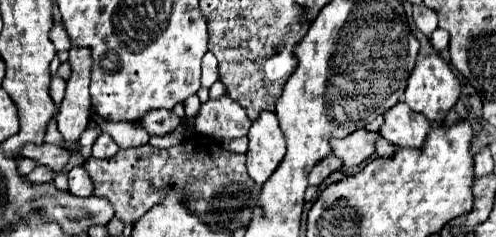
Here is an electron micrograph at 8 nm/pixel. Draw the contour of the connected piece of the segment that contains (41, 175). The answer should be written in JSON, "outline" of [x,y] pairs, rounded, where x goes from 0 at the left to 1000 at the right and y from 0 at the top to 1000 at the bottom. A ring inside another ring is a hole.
{"outline":[[[75,700],[65,726],[48,747],[60,772],[91,772],[107,764],[111,730],[93,700]]]}

